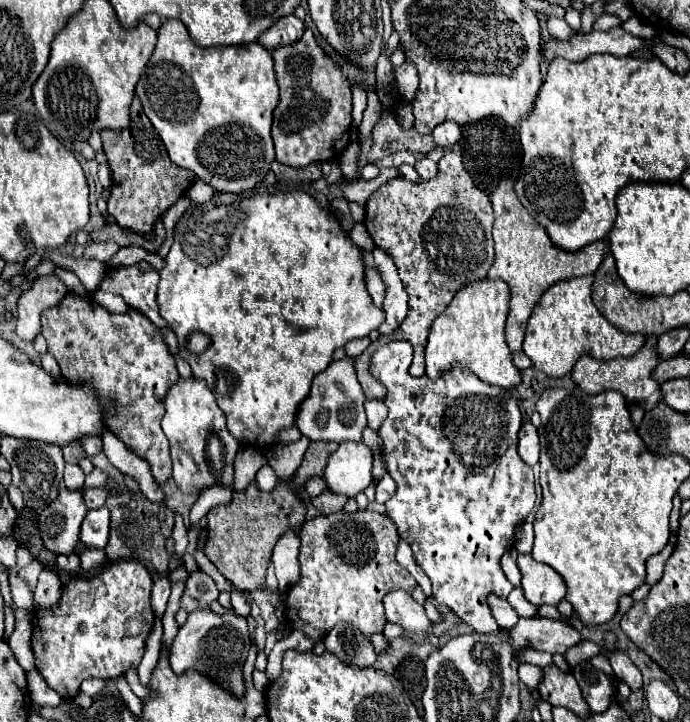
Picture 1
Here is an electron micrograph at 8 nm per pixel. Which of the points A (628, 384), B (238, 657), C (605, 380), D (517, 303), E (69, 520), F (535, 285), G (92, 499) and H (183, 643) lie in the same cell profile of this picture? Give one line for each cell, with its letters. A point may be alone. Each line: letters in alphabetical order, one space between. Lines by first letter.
A C
B H
D F
E
G

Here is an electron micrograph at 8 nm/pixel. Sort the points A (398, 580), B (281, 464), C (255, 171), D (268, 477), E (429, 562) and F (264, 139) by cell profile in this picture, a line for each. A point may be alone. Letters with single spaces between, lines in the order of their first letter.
A
B
C F
D
E

